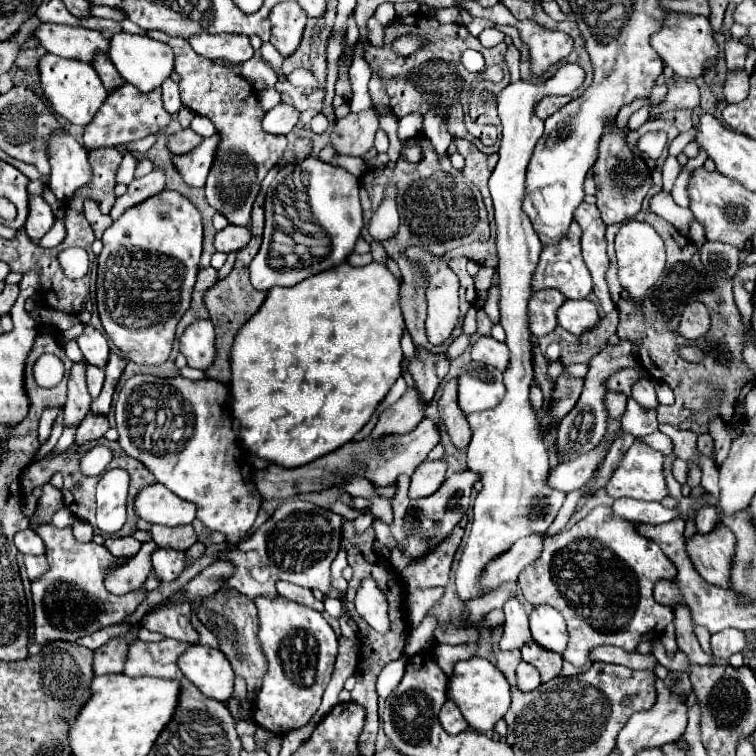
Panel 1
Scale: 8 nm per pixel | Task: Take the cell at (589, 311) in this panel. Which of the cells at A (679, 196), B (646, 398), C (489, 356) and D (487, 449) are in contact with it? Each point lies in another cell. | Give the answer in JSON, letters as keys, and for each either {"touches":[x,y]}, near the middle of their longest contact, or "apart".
{"A":"apart","B":"apart","C":"apart","D":"apart"}

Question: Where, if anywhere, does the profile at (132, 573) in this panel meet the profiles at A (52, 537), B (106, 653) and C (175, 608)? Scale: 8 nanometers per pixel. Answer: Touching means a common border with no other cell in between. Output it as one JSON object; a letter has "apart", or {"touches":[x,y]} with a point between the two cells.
{"A":{"touches":[114,593]},"B":"apart","C":"apart"}

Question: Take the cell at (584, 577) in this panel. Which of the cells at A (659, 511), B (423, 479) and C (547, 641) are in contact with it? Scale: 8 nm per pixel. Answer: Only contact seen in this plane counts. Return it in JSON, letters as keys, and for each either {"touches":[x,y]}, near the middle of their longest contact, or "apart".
{"A":{"touches":[620,516]},"B":"apart","C":{"touches":[563,619]}}

